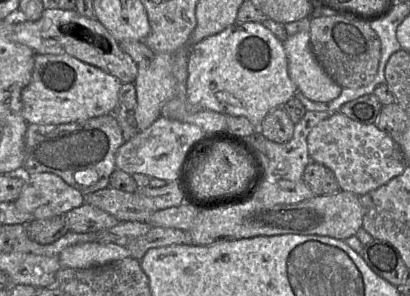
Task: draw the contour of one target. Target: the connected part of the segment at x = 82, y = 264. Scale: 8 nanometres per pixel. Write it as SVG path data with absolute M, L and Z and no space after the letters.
M86 242L64 249L58 256L62 268L82 269L110 264L129 258L126 247L114 243Z

